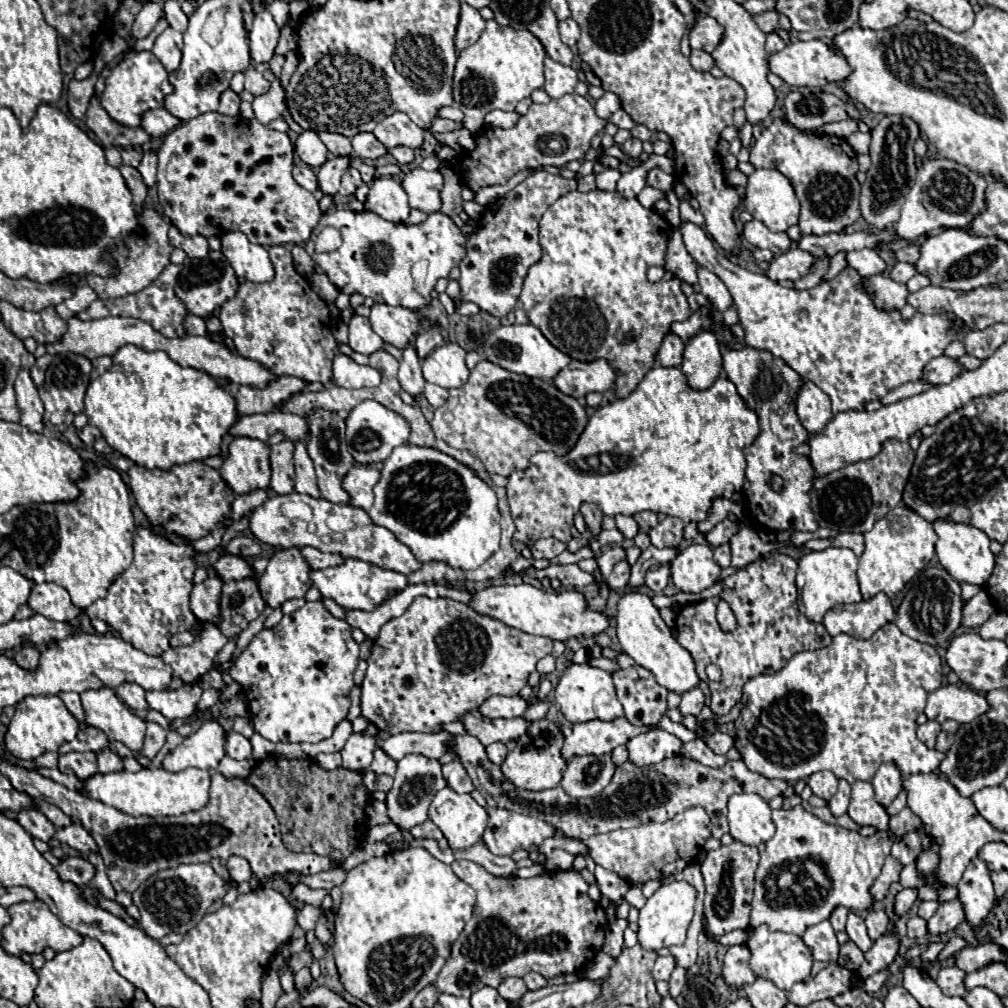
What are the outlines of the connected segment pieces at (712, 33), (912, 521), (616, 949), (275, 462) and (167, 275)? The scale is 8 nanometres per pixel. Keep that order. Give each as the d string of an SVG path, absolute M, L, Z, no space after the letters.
M704 16L704 18L698 18L698 22L692 26L688 38L690 38L690 48L702 48L706 52L712 52L720 38L722 38L722 26L710 18L710 16Z
M906 506L890 510L864 536L866 550L858 562L858 584L864 600L876 596L878 592L884 592L890 600L896 598L896 594L906 586L906 582L922 568L926 568L926 564L934 558L934 544L938 540L932 524Z
M618 918L614 924L608 926L606 930L606 942L604 942L604 952L610 956L618 956L622 950L622 934L628 928L628 920L626 918Z
M282 440L272 446L272 482L276 494L290 494L294 490L294 442Z
M170 264L150 286L146 286L144 290L136 292L136 294L128 294L116 300L96 300L90 304L90 308L86 310L88 318L106 318L106 316L132 316L132 318L140 318L148 324L152 324L154 330L158 330L160 334L168 336L168 338L178 338L178 336L186 336L182 320L188 314L186 306L174 296L174 284L176 278L180 274L182 266Z

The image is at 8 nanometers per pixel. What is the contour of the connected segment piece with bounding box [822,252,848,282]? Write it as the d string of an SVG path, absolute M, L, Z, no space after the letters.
M838 252L834 258L830 258L830 266L828 266L828 272L822 276L822 282L826 280L832 280L840 270L844 270L848 266L846 258L844 258L844 252Z

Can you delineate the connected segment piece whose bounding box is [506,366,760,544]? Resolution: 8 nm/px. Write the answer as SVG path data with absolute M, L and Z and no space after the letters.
M654 366L634 388L628 398L616 398L606 406L598 406L576 446L564 454L536 452L526 470L514 470L508 476L506 498L512 520L516 524L514 540L532 544L540 538L556 538L568 542L574 516L584 502L592 502L606 516L634 516L644 510L676 516L684 522L702 522L710 514L714 498L730 498L744 486L744 446L758 436L758 418L746 408L736 386L728 378L718 378L708 390L692 390L680 368Z

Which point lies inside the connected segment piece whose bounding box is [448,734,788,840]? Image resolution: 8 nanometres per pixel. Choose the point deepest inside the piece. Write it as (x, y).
(656, 793)

